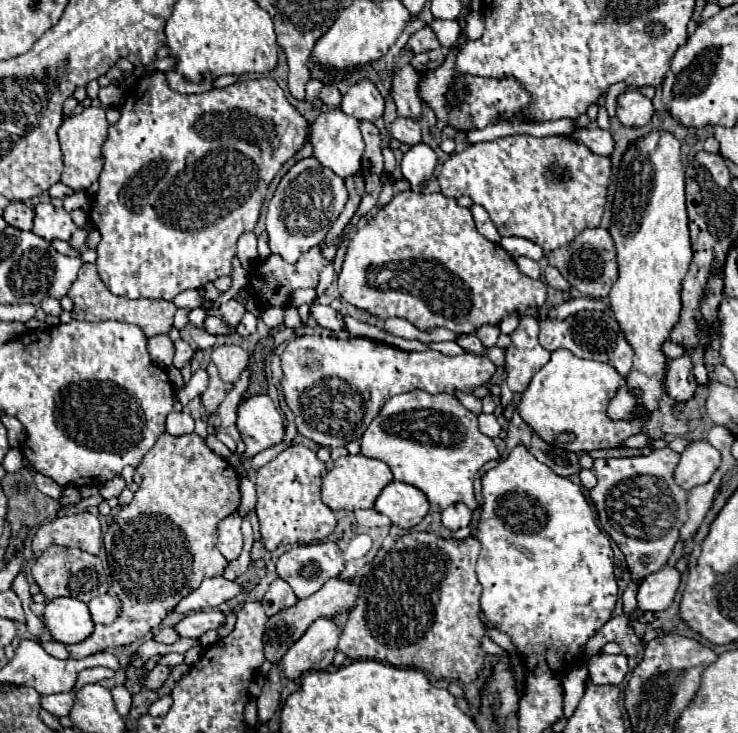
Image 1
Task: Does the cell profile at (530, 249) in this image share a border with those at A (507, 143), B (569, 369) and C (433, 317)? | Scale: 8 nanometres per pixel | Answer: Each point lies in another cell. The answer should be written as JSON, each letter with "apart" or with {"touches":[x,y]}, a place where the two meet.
{"A":{"touches":[529,240]},"B":"apart","C":{"touches":[507,251]}}

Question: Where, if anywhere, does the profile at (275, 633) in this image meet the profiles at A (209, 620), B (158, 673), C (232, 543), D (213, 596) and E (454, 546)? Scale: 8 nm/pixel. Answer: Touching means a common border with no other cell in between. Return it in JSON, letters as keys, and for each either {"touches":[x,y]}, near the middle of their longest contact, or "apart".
{"A":"apart","B":"apart","C":"apart","D":"apart","E":{"touches":[357,597]}}

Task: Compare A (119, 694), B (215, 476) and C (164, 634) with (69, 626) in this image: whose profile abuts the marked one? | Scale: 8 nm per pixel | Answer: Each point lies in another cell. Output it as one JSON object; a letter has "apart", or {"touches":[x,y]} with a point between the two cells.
{"A":"apart","B":{"touches":[84,638]},"C":"apart"}

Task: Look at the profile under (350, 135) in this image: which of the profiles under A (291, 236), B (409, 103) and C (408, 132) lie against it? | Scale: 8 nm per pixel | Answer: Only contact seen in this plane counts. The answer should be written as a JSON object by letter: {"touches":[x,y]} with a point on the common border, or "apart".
{"A":{"touches":[328,168]},"B":"apart","C":"apart"}

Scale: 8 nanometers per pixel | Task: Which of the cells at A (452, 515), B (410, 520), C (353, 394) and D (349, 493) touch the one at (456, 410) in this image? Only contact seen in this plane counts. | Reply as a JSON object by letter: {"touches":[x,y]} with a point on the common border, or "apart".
{"A":{"touches":[458,502]},"B":{"touches":[417,488]},"C":{"touches":[401,393]},"D":{"touches":[380,460]}}

